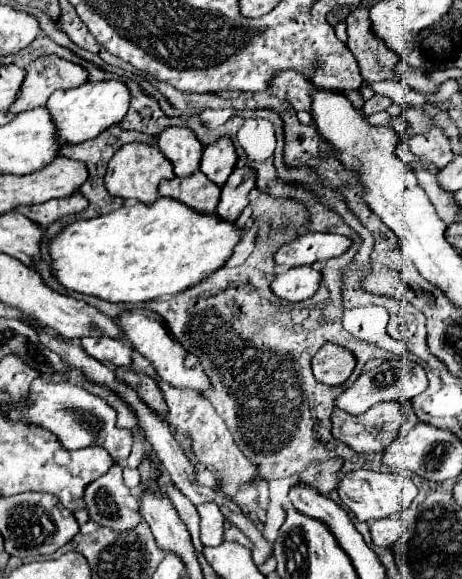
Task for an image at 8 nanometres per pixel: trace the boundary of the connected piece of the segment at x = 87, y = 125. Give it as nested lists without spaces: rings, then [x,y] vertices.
[[[109,79],[109,81],[97,81],[97,83],[83,83],[73,89],[61,89],[55,91],[49,101],[49,113],[53,121],[57,121],[57,131],[59,131],[59,141],[63,143],[81,143],[87,139],[97,137],[101,131],[109,129],[115,123],[121,123],[123,117],[127,115],[131,103],[131,93],[123,81]]]

